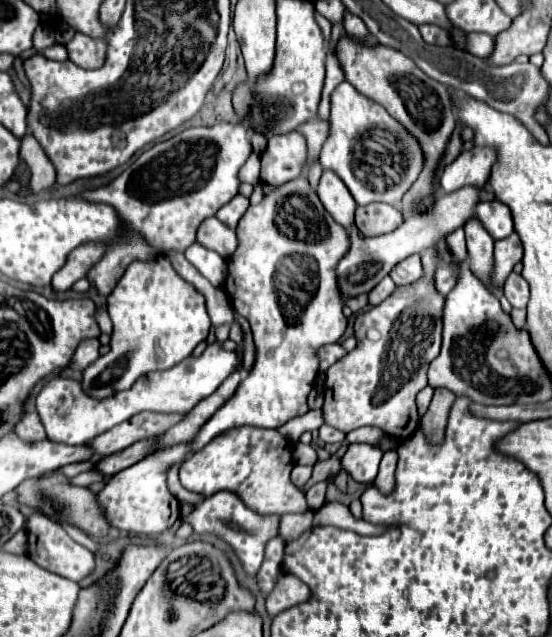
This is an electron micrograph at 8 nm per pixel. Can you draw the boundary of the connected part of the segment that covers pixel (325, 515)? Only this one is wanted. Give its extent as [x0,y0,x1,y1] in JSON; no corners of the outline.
[313,503,379,535]

